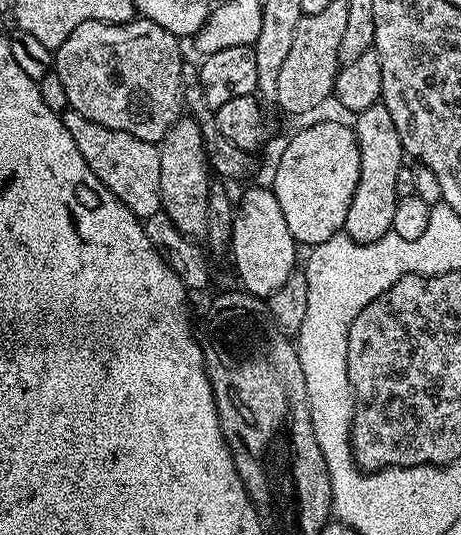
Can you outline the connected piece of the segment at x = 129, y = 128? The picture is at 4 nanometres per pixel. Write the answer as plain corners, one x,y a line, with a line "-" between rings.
134,17
127,23
83,21
83,25
75,25
75,29
71,29
71,33
67,37
67,41
63,41
63,45
55,48
55,73
59,77
59,81
63,81
63,90
67,92
67,101
72,110
83,113
83,117
87,117
99,125
107,125
107,129
119,129
123,133
131,133
131,137
139,137
139,141
160,144
161,140
165,138
165,134
171,129
171,125
175,125
175,121
182,118
183,115
183,88
181,86
183,58
181,59
181,47
177,43
180,43
178,36
167,33
167,29
163,29
163,25
155,25
155,21
144,17

